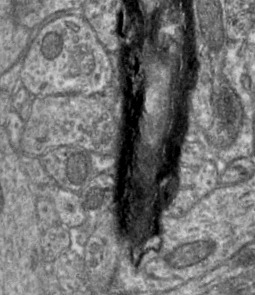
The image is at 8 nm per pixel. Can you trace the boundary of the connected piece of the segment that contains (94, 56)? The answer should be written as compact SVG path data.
M64 16L44 25L24 54L20 84L34 97L102 92L112 81L108 52L82 17Z

